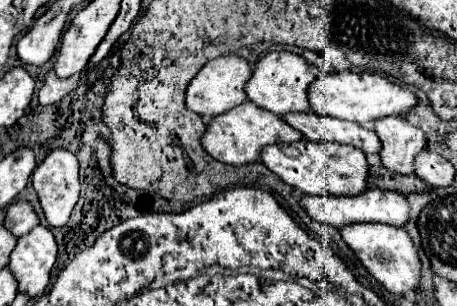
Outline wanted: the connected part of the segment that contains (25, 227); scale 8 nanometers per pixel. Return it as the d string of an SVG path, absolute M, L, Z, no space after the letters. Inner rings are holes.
M16 200L10 204L8 212L6 212L6 220L4 220L4 226L16 236L24 236L28 234L36 224L38 224L38 214L34 212L32 204L28 200Z

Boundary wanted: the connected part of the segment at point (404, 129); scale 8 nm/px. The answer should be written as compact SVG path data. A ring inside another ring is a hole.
M386 116L384 120L376 120L374 130L382 142L378 156L384 168L398 174L412 174L416 154L426 148L424 132L400 116Z

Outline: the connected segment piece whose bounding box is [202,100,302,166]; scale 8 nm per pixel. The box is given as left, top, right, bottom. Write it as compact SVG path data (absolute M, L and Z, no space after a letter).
M246 100L244 104L232 108L232 112L224 112L220 116L214 116L206 124L206 132L202 136L202 148L216 160L232 166L242 166L248 162L256 162L260 158L260 150L268 144L278 144L278 142L298 142L302 140L302 134L294 128L290 128L280 116L252 104Z

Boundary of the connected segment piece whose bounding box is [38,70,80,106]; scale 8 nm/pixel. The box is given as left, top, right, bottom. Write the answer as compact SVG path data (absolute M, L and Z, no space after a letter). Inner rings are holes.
M50 70L46 76L44 76L44 84L38 92L38 98L40 98L40 104L48 106L48 104L54 104L58 100L62 100L64 96L68 96L76 86L78 86L80 78L78 76L70 76L70 78L64 78L60 80L56 76L54 70Z

